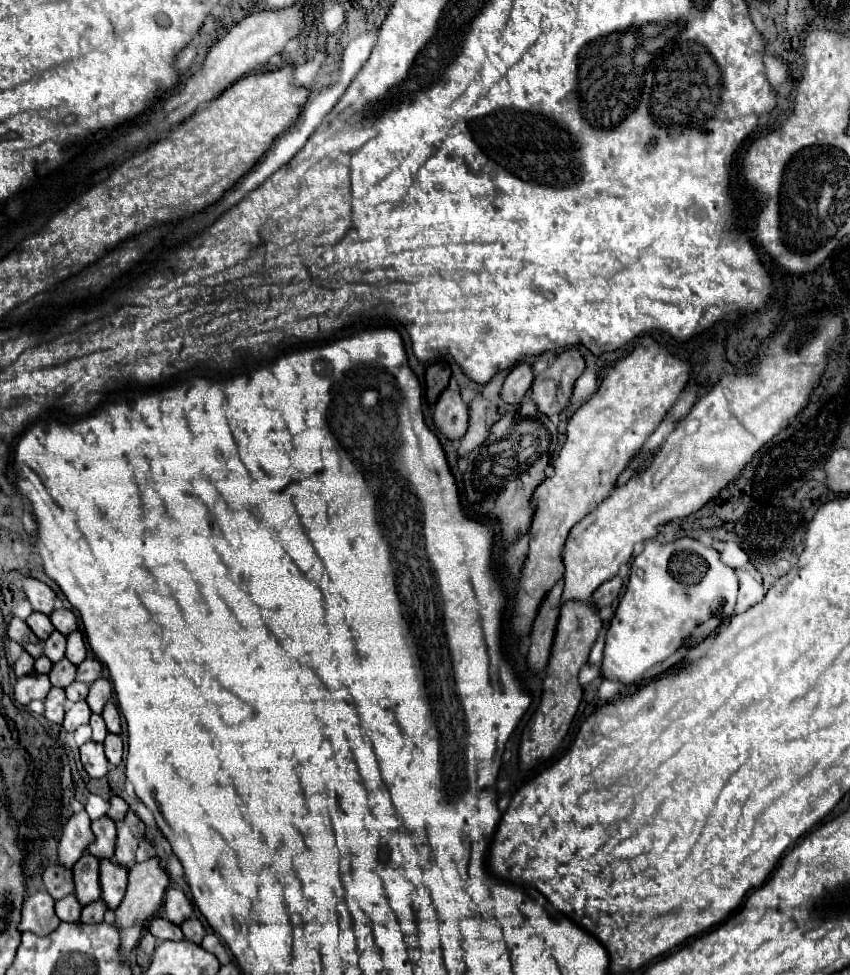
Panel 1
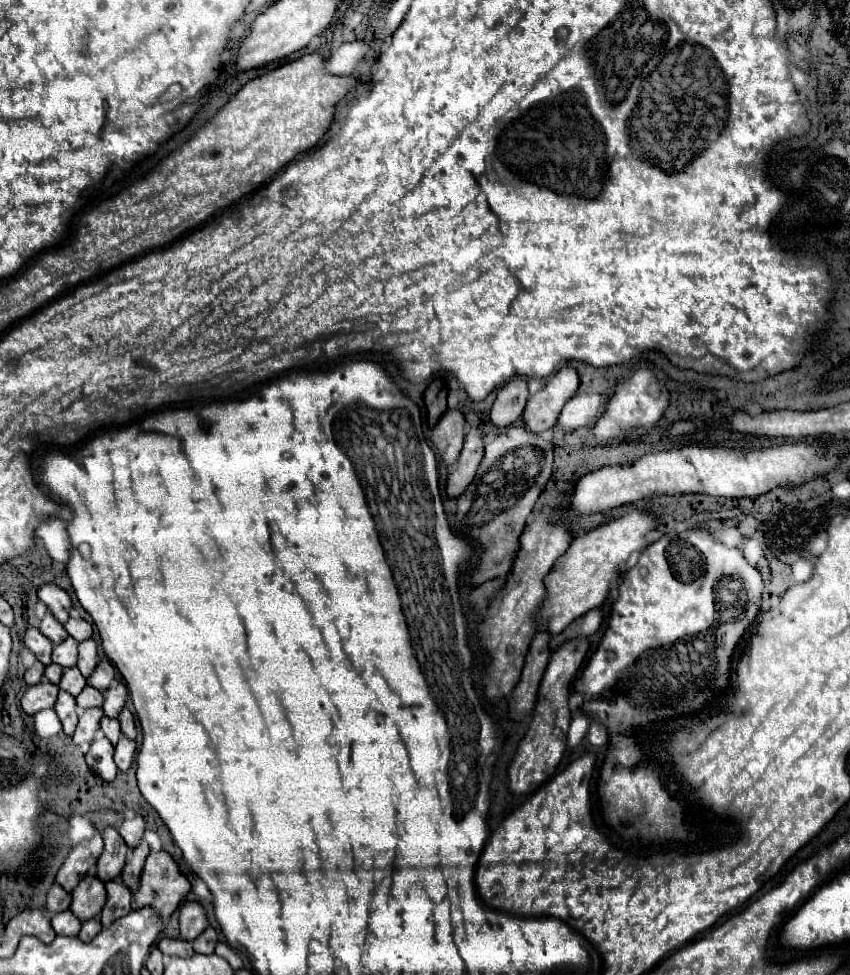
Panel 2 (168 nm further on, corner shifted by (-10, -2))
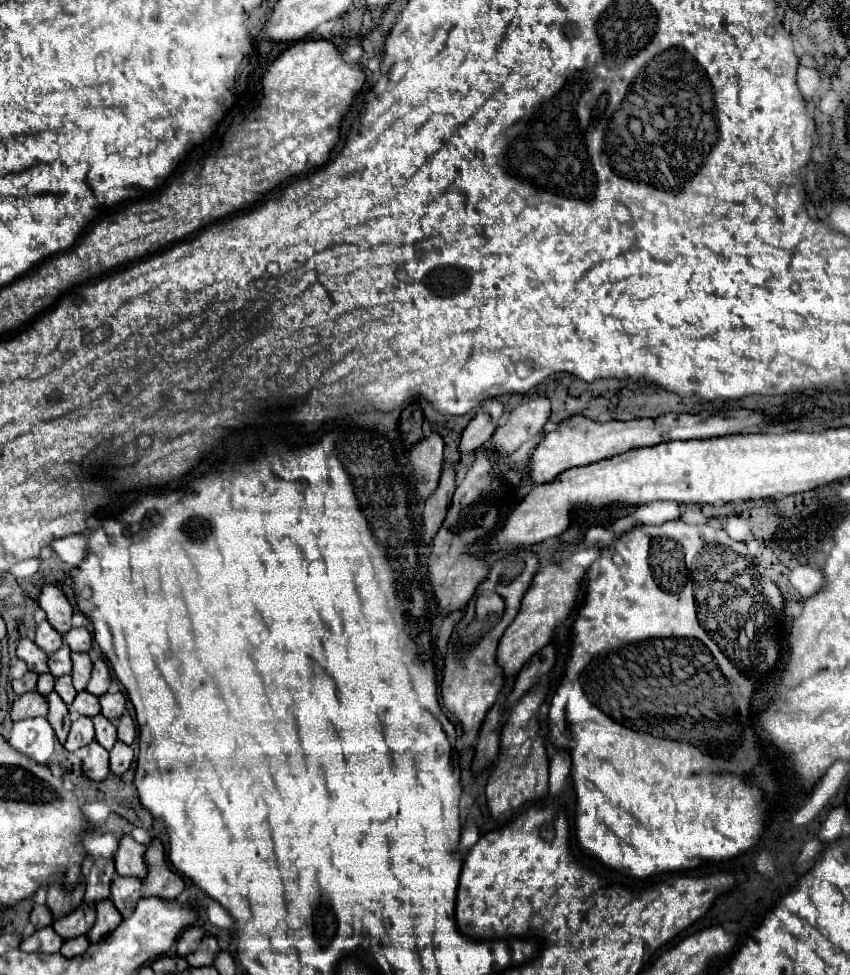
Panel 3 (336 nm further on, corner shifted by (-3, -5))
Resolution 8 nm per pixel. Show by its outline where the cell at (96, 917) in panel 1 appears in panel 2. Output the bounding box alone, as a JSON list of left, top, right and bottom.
[78,919,102,941]

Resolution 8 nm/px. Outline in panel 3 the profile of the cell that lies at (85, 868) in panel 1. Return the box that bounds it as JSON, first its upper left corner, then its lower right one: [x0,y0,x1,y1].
[53,902,95,940]

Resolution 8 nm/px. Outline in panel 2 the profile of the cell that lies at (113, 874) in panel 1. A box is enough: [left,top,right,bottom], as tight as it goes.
[100,879,132,927]

